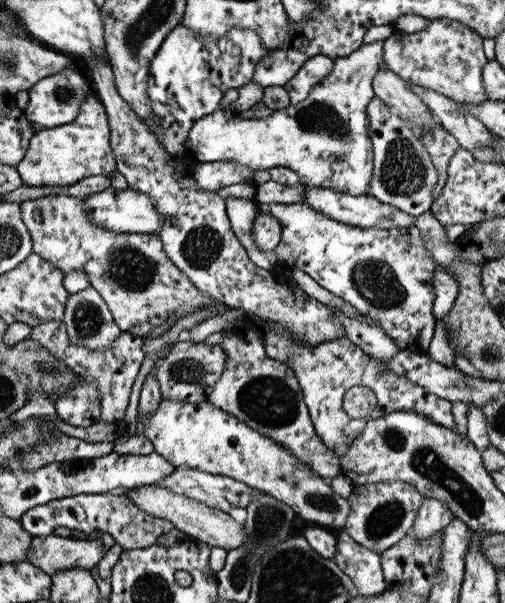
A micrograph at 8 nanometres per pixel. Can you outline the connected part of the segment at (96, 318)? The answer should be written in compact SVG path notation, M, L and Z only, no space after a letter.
M92 286L68 296L63 324L67 327L70 341L77 346L87 347L89 350L103 350L111 346L111 343L124 332L116 325L108 310L108 305Z

